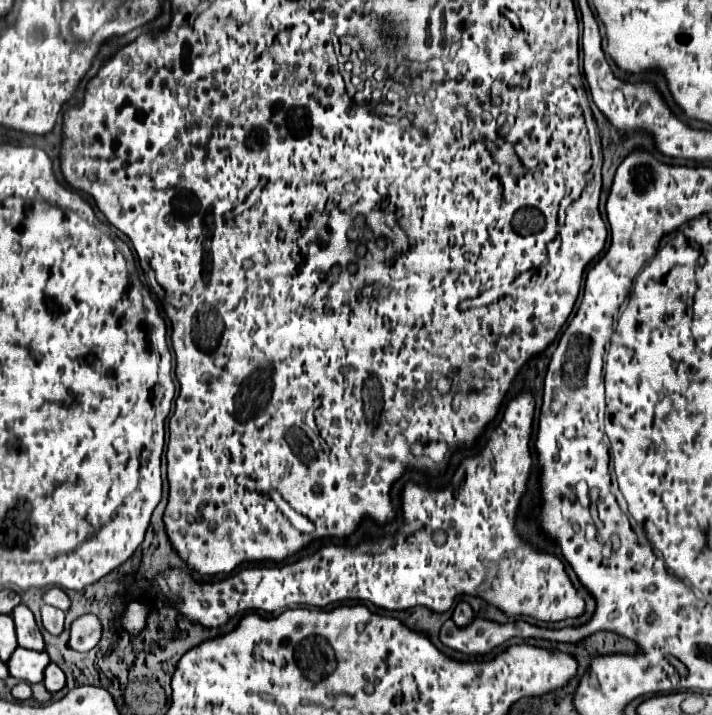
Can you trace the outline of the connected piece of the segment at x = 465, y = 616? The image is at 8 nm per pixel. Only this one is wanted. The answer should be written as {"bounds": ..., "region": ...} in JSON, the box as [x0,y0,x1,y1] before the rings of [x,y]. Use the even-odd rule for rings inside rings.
{"bounds":[452,602,474,628],"region":[[[458,602],[458,606],[454,608],[454,616],[452,616],[452,620],[454,620],[454,624],[460,626],[460,628],[472,624],[472,620],[474,620],[474,612],[472,612],[470,604],[466,604],[466,602]]]}

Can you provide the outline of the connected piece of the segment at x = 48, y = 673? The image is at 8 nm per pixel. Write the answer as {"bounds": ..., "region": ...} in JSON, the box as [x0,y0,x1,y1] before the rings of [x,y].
{"bounds":[44,662,66,692],"region":[[[50,662],[48,668],[44,670],[44,686],[46,686],[46,690],[48,692],[58,692],[58,690],[64,688],[64,684],[66,684],[64,672],[54,662]]]}

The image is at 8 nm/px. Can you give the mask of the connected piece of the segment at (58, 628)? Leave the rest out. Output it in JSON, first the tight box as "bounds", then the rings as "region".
{"bounds":[42,606,64,634],"region":[[[42,606],[42,626],[50,632],[50,634],[60,634],[64,630],[64,612],[60,612],[54,606]]]}

